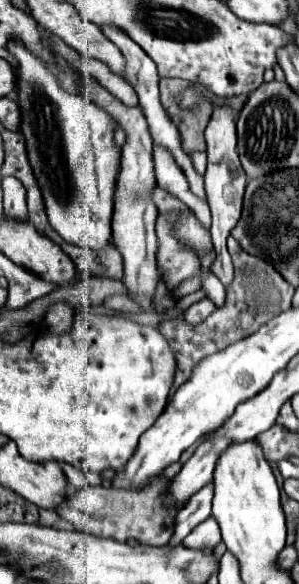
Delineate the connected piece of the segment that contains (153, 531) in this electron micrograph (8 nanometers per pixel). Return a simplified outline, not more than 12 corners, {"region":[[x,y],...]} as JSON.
{"region":[[167,482],[143,494],[85,486],[55,510],[77,530],[117,542],[165,546],[159,510]]}

